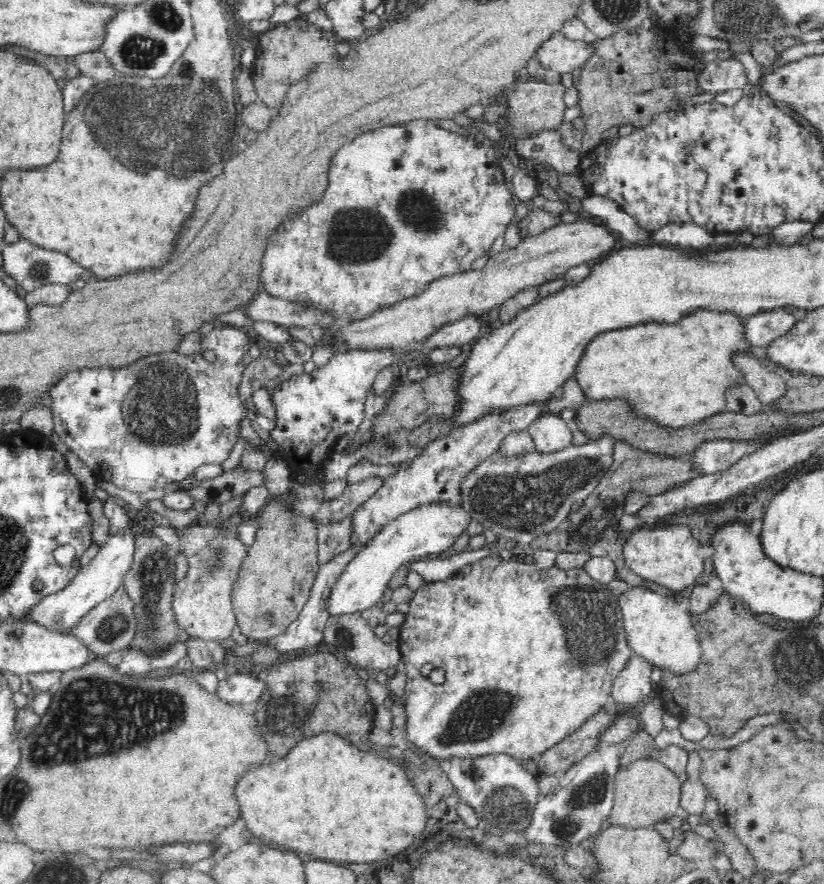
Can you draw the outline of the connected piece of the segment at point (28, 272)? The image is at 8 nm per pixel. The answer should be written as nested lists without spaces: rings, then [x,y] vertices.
[[[23,238],[12,244],[6,244],[1,252],[4,263],[3,270],[6,275],[14,278],[18,285],[22,286],[28,293],[46,284],[69,286],[81,279],[81,275],[85,272],[85,269],[78,265],[78,262],[74,261],[73,258],[70,258],[70,255],[36,246]]]

